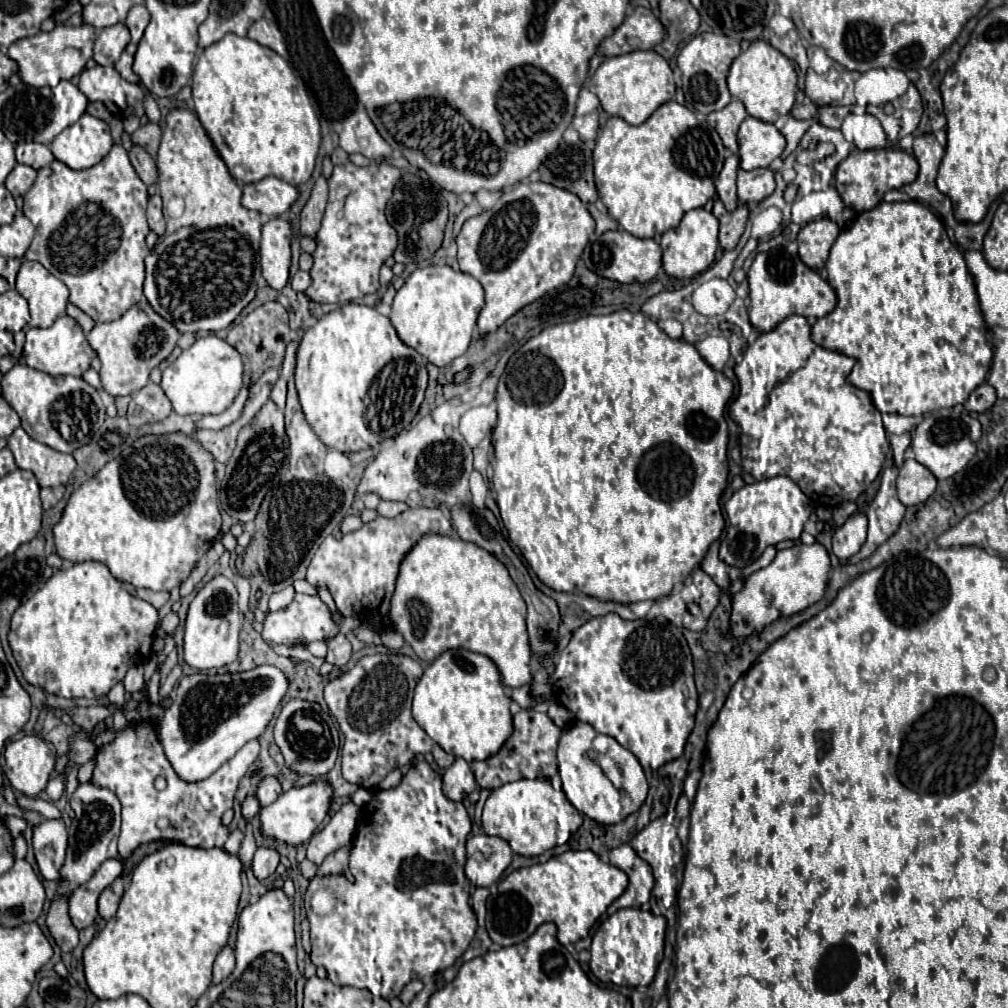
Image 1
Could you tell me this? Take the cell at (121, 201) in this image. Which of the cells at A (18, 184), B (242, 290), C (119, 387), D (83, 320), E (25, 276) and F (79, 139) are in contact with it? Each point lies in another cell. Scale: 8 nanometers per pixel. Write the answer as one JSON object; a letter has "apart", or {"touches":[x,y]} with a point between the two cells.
{"A":{"touches":[31,185]},"B":{"touches":[145,273]},"C":{"touches":[122,314]},"D":{"touches":[82,311]},"E":{"touches":[52,275]},"F":{"touches":[89,167]}}

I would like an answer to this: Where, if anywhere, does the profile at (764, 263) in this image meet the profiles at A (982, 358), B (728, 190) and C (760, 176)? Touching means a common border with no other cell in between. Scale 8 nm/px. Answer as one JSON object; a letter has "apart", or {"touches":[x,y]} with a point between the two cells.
{"A":{"touches":[834,293]},"B":"apart","C":"apart"}

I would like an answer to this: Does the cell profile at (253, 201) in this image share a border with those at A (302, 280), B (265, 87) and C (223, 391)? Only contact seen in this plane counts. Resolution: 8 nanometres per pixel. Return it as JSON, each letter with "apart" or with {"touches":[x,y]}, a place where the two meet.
{"A":"apart","B":{"touches":[276,177]},"C":"apart"}

